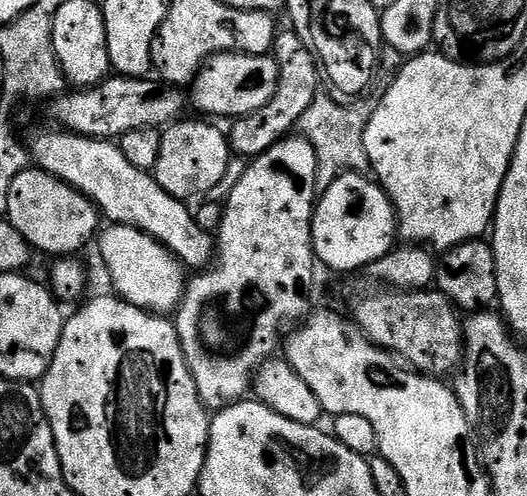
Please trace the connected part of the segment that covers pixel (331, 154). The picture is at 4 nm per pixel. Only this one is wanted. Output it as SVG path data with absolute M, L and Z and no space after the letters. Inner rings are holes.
M316 94L313 105L305 109L305 117L301 117L298 130L302 138L313 145L319 158L319 174L323 177L338 177L344 171L356 171L359 175L367 175L371 171L371 163L365 153L365 129L375 112L376 100L364 97L352 106L349 103L333 101L327 94Z

